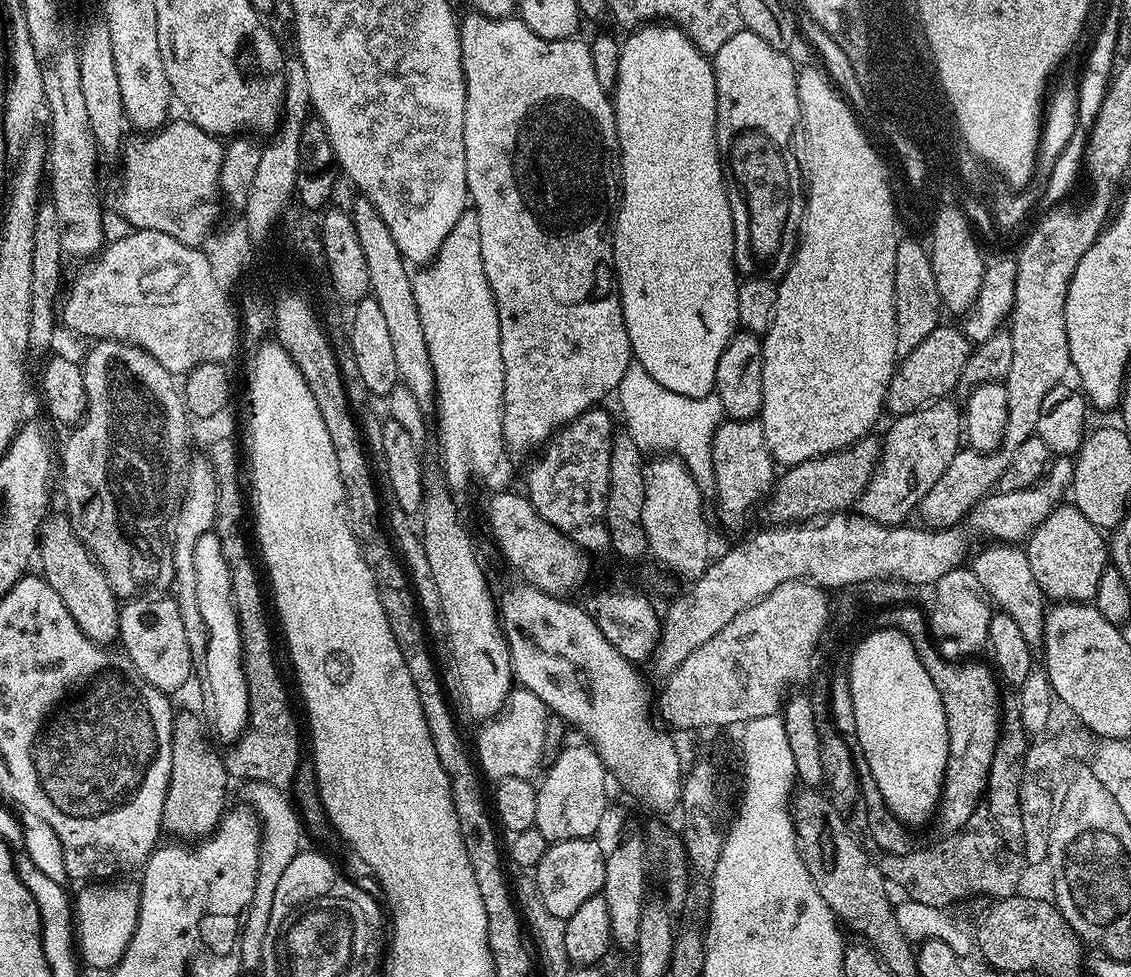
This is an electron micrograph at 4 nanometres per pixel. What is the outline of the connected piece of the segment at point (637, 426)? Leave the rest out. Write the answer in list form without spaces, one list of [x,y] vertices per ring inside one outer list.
[[[632,363],[622,374],[618,389],[620,408],[624,411],[626,435],[645,454],[675,454],[684,461],[701,489],[708,490],[714,485],[712,465],[712,443],[717,428],[722,423],[724,407],[715,394],[702,398],[686,398],[686,394],[674,394],[666,386],[658,386],[640,364]]]

